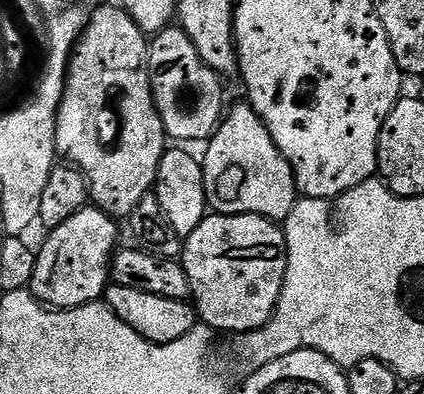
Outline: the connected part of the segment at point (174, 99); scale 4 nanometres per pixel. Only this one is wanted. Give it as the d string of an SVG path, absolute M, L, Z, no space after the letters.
M168 27L162 29L161 32L154 34L150 38L149 48L147 50L147 74L151 80L151 94L155 100L155 106L157 111L161 115L161 123L165 127L168 138L175 143L187 143L183 141L200 141L200 143L206 143L211 140L215 135L216 129L219 128L220 121L225 116L225 104L223 105L223 85L221 82L220 74L216 73L215 70L207 66L206 63L201 59L201 55L197 51L197 47L193 47L193 39L189 39L189 35L181 27Z

